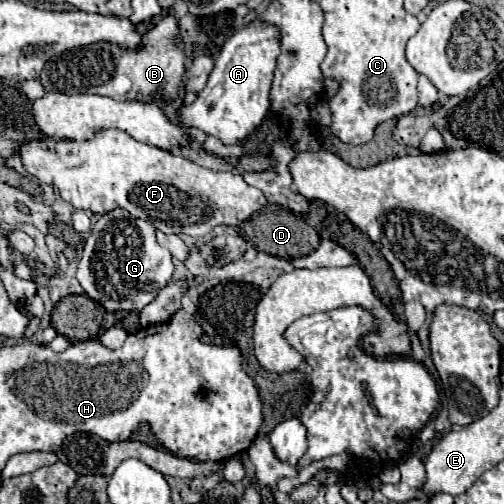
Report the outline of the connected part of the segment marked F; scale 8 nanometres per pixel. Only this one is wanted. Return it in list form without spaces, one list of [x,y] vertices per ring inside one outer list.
[[[102,128],[94,134],[94,138],[84,142],[54,140],[48,136],[26,140],[18,146],[18,154],[22,158],[24,168],[32,176],[36,176],[44,184],[58,188],[60,196],[74,208],[94,212],[100,216],[104,212],[112,212],[112,208],[124,208],[132,216],[148,220],[156,230],[162,230],[166,234],[204,236],[220,224],[238,226],[268,202],[258,188],[244,182],[240,172],[214,172],[208,168],[200,168],[198,164],[182,156],[174,156],[162,148],[136,142],[126,132],[114,128]]]

